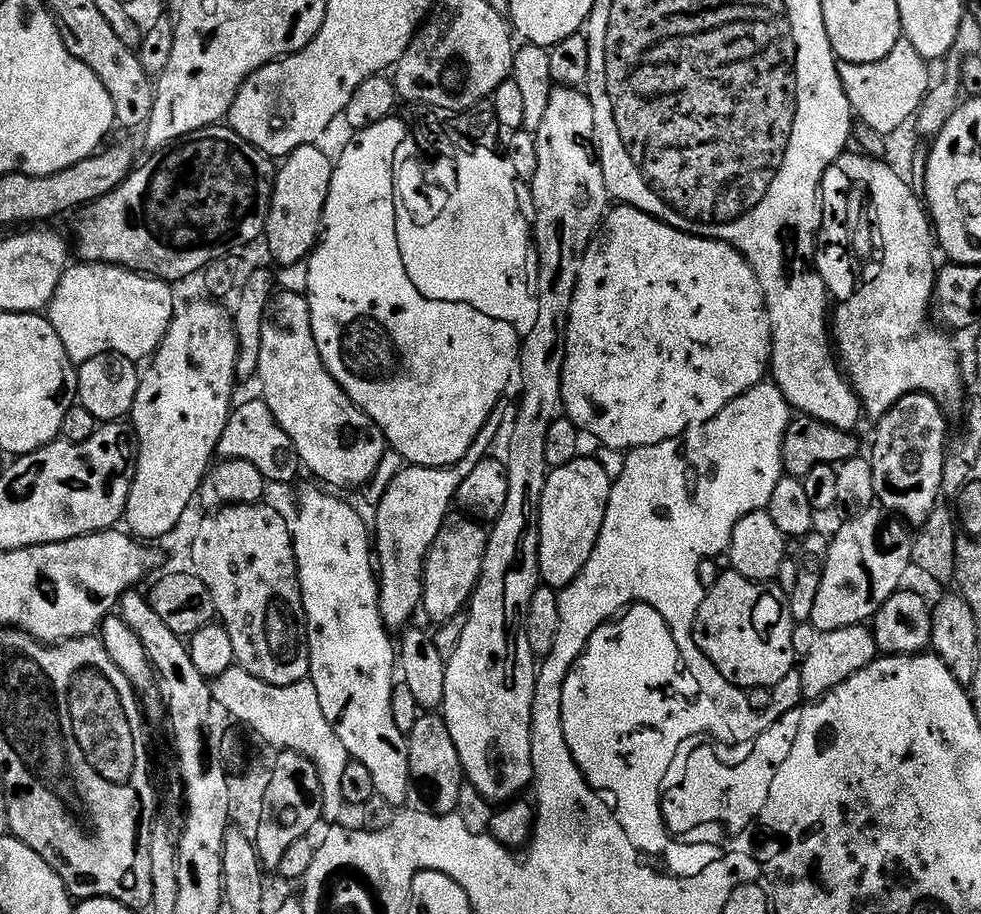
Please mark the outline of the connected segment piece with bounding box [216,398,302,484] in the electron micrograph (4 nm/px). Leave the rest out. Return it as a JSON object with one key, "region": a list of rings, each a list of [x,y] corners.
{"region":[[[263,399],[248,400],[245,404],[237,403],[228,415],[226,430],[222,430],[222,438],[216,447],[216,456],[220,460],[245,460],[258,466],[265,481],[276,484],[288,484],[299,472],[302,472],[300,455],[294,450],[294,442],[290,442],[290,434],[278,426],[270,406]]]}

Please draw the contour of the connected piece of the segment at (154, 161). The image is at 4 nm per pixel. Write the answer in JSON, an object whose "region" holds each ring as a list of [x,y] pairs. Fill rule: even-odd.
{"region":[[[231,126],[191,132],[151,155],[148,164],[141,163],[114,191],[75,217],[74,252],[81,261],[117,264],[158,280],[177,282],[195,272],[203,273],[211,260],[235,249],[235,244],[253,244],[254,238],[264,234],[274,164]]]}

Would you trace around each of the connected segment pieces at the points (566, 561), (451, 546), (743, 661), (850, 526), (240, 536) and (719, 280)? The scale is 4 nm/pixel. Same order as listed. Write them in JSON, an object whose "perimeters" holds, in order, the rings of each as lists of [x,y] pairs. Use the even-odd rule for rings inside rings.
{"perimeters":[[[[577,458],[568,465],[558,466],[549,471],[540,503],[540,544],[538,546],[540,580],[547,587],[553,590],[568,588],[582,574],[586,562],[590,562],[590,554],[594,554],[594,546],[602,534],[613,483],[614,481],[606,474],[606,470],[602,470],[602,466],[594,458],[588,458],[588,460]]],[[[450,514],[442,522],[442,530],[438,530],[438,538],[430,546],[428,556],[424,560],[424,603],[433,625],[439,626],[463,613],[469,607],[473,594],[476,593],[476,583],[482,574],[482,562],[486,558],[489,529],[483,523],[477,522],[467,514]]],[[[725,570],[705,591],[704,601],[696,615],[692,627],[694,642],[702,654],[736,688],[749,690],[754,687],[772,689],[786,674],[795,669],[798,658],[794,654],[794,638],[792,630],[794,621],[785,593],[779,590],[771,592],[767,583],[759,580],[748,580],[742,574]]],[[[873,506],[867,512],[862,512],[848,518],[848,521],[831,537],[826,558],[826,574],[822,574],[822,586],[818,586],[818,598],[814,598],[814,614],[810,623],[822,633],[849,628],[855,624],[863,625],[875,617],[876,612],[893,596],[901,591],[904,575],[912,564],[912,545],[896,544],[883,552],[880,549],[880,516],[879,507]]],[[[261,502],[259,504],[231,504],[229,508],[222,508],[205,515],[202,526],[199,527],[199,533],[195,537],[190,568],[206,586],[206,590],[210,590],[210,598],[216,607],[216,615],[219,623],[223,624],[226,631],[230,634],[230,642],[234,646],[236,664],[239,667],[246,669],[254,678],[258,678],[262,682],[273,684],[279,688],[285,688],[291,684],[298,683],[300,680],[309,679],[308,625],[304,619],[304,603],[302,602],[302,594],[300,593],[300,575],[296,569],[296,555],[294,554],[294,546],[292,545],[292,529],[289,521],[284,521],[284,516],[278,509],[271,508],[268,502]]],[[[616,206],[607,213],[606,219],[602,224],[602,231],[595,237],[595,239],[593,239],[592,243],[589,244],[588,249],[584,252],[584,261],[580,267],[578,282],[576,283],[574,298],[572,299],[572,309],[568,315],[568,330],[566,333],[566,343],[564,344],[564,373],[560,379],[560,398],[567,419],[572,420],[577,428],[580,429],[581,433],[588,435],[589,432],[594,439],[600,440],[596,442],[599,442],[605,448],[619,448],[621,450],[645,448],[646,446],[654,446],[658,442],[666,442],[670,438],[681,436],[681,434],[687,432],[689,428],[694,428],[697,424],[704,424],[710,418],[714,418],[734,398],[738,398],[746,390],[750,390],[756,384],[761,383],[761,381],[765,379],[766,373],[769,371],[771,359],[772,320],[768,317],[767,308],[764,307],[764,291],[758,282],[758,278],[754,274],[754,270],[750,266],[750,262],[741,252],[739,252],[734,246],[730,246],[721,240],[708,240],[704,236],[691,236],[689,232],[683,232],[677,228],[671,228],[669,224],[664,224],[661,220],[657,220],[655,216],[646,214],[637,208]]]]}

